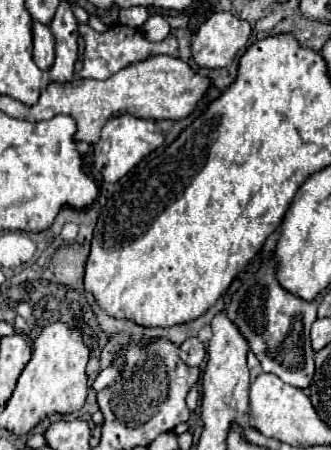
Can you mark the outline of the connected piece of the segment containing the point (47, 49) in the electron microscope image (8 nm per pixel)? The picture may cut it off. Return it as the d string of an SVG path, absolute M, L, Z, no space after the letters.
M41 22L33 24L33 60L43 72L47 72L55 62L55 38L49 26Z

